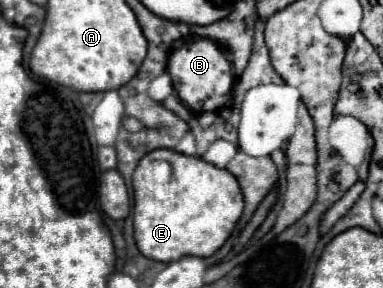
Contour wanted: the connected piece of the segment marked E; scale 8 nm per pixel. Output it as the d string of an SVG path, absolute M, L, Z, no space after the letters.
M169 148L153 150L139 160L133 172L133 192L133 226L137 248L143 256L159 262L173 262L183 256L211 256L225 244L243 214L243 194L239 182L231 172L227 172L225 168L217 168L197 156L179 154Z

